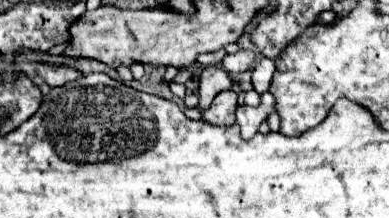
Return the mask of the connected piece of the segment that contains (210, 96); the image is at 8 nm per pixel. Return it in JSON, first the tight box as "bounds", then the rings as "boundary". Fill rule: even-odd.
{"bounds":[198,67,234,111],"boundary":[[[208,67],[208,69],[202,69],[200,73],[200,91],[198,91],[198,97],[200,97],[200,105],[198,109],[204,111],[210,107],[210,103],[214,101],[214,97],[224,91],[224,89],[232,89],[234,81],[230,79],[230,75],[220,69],[220,67]]]}

